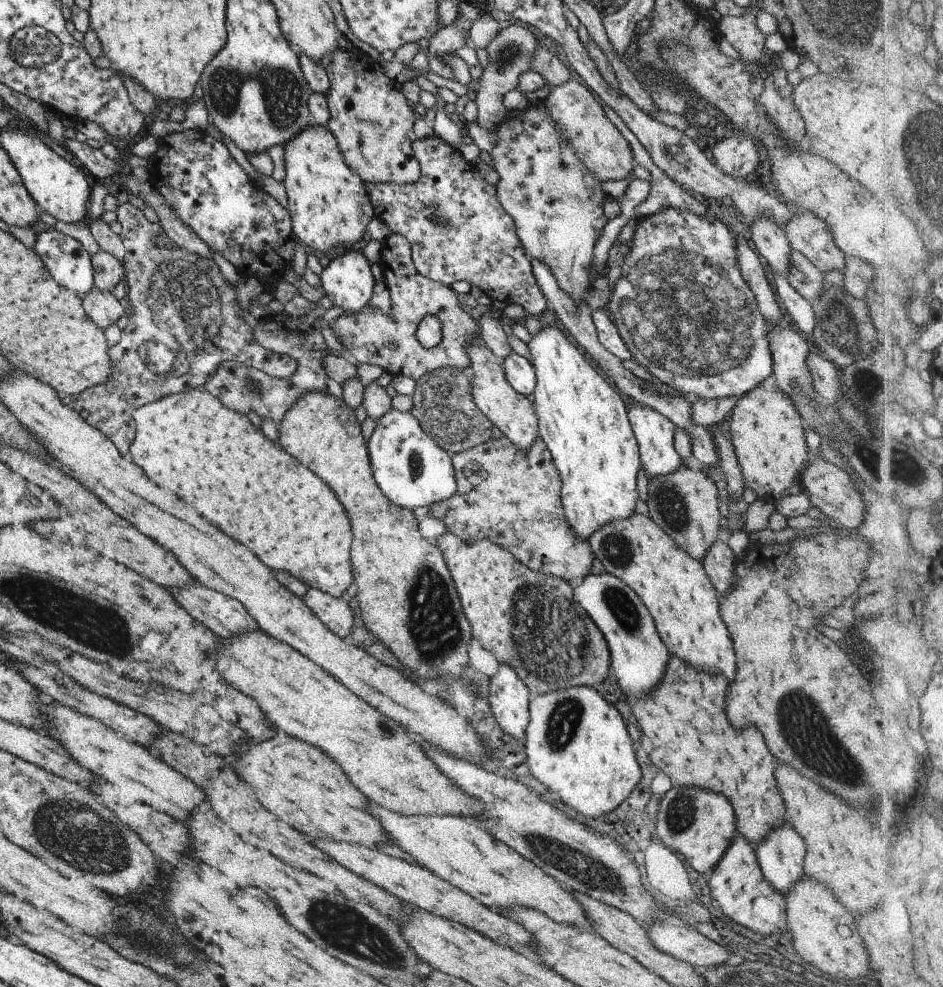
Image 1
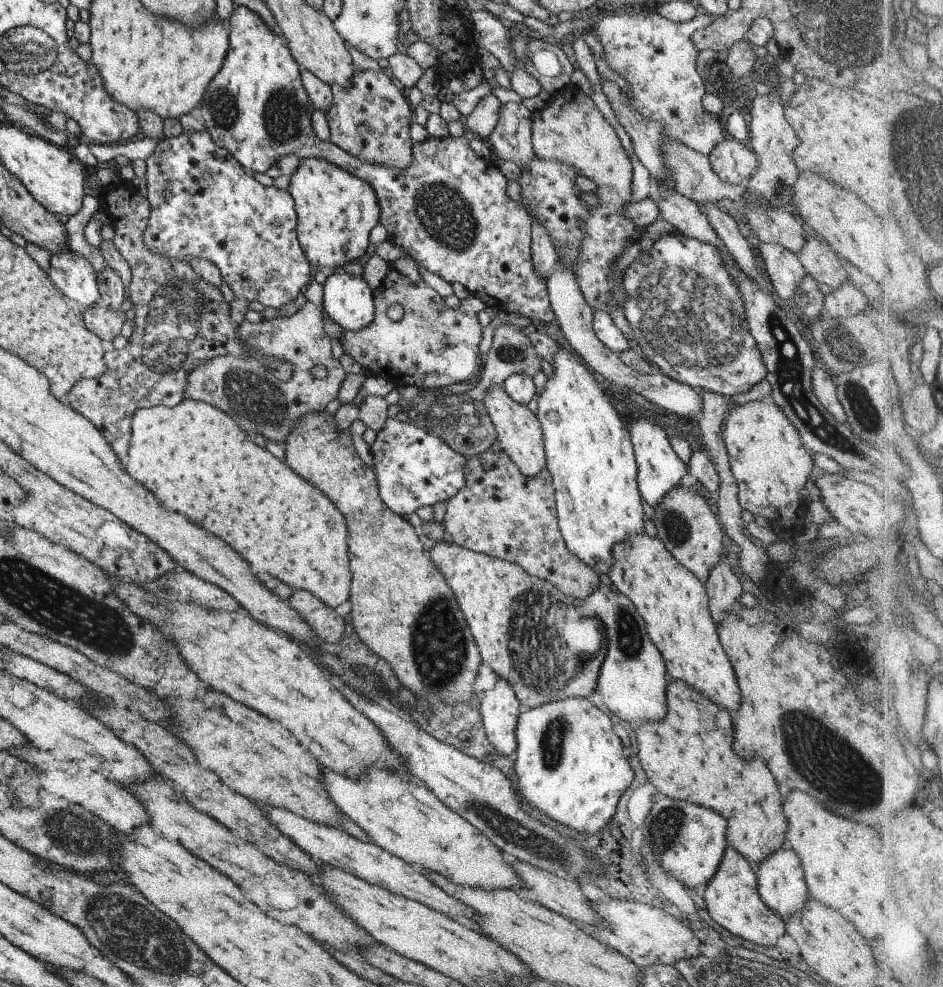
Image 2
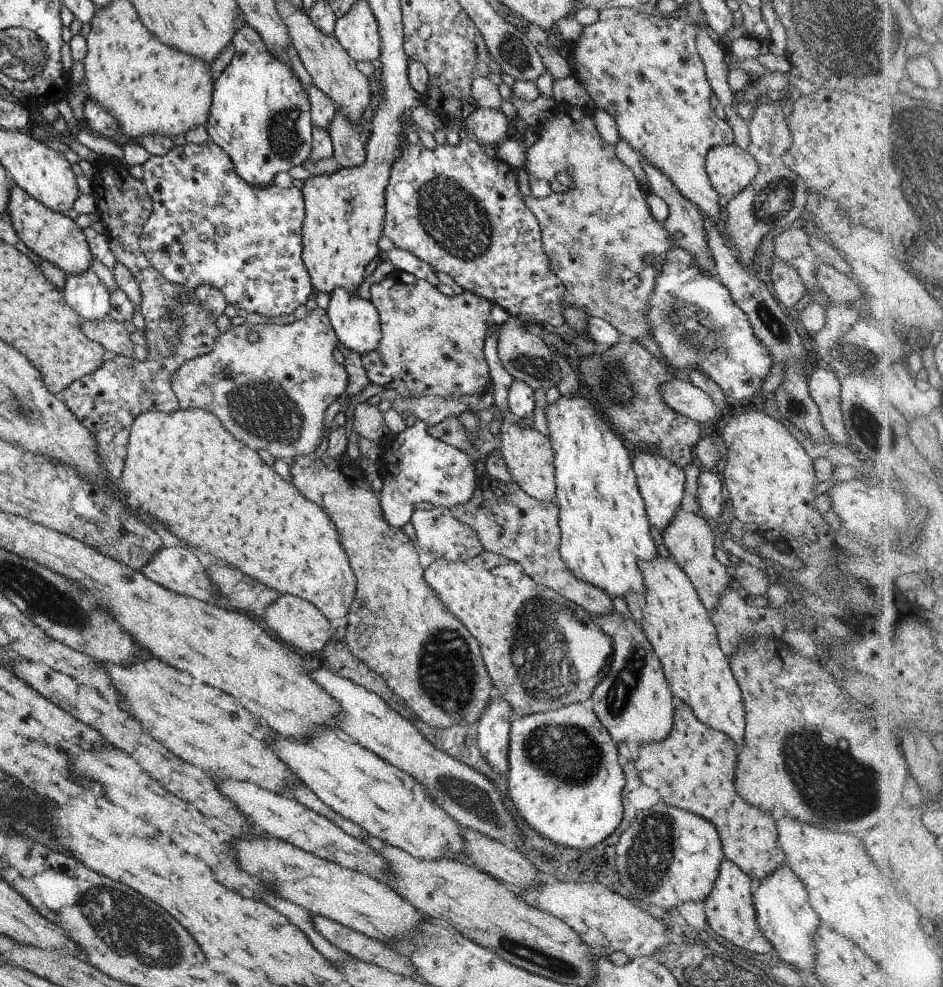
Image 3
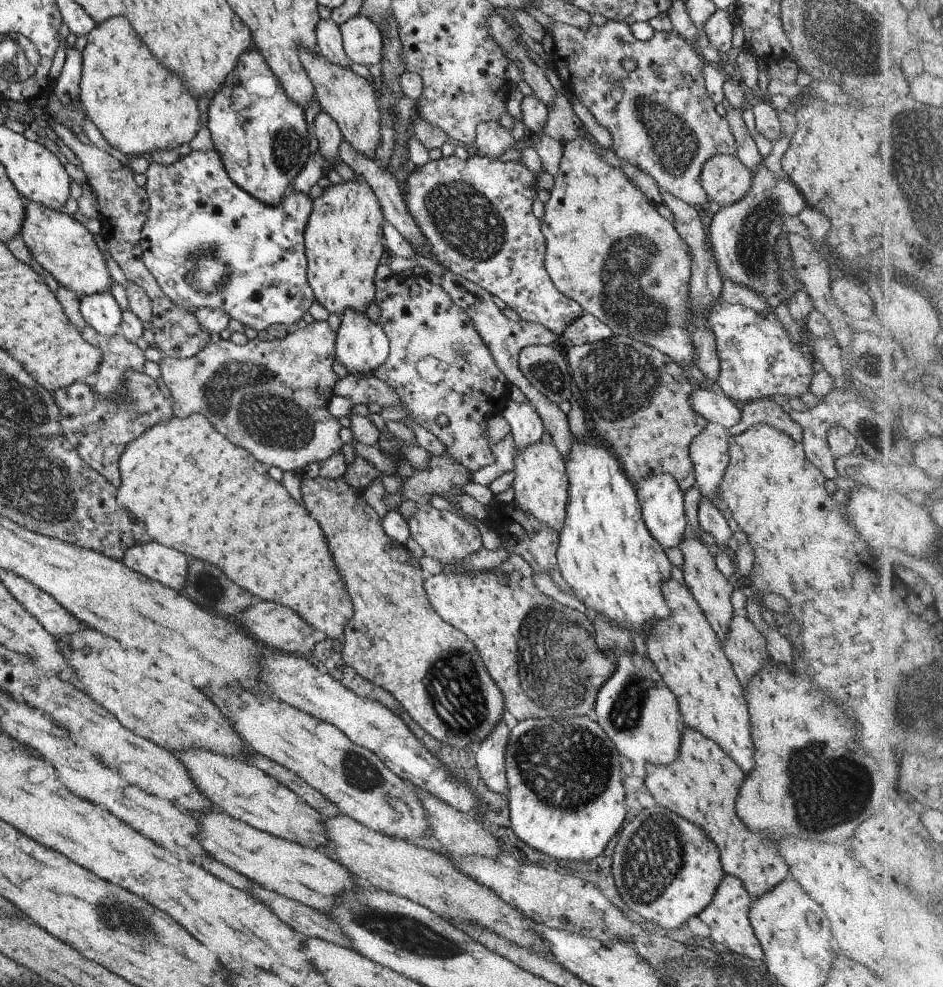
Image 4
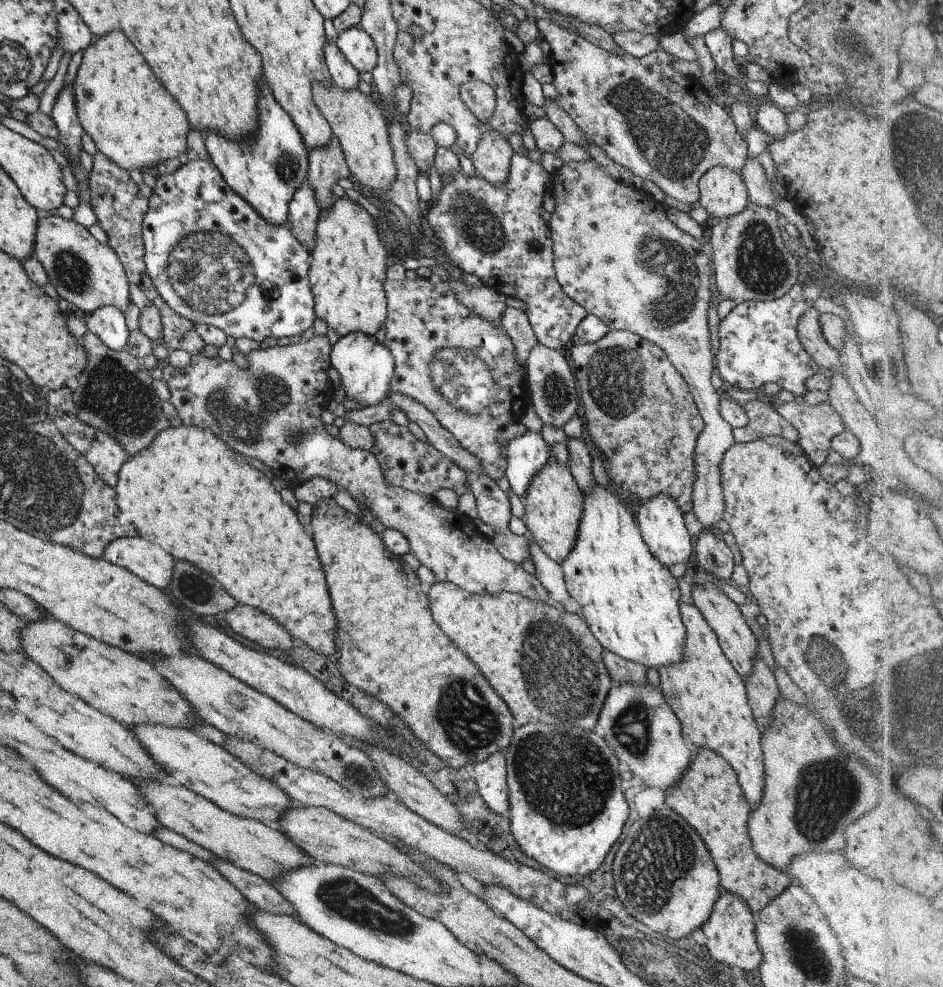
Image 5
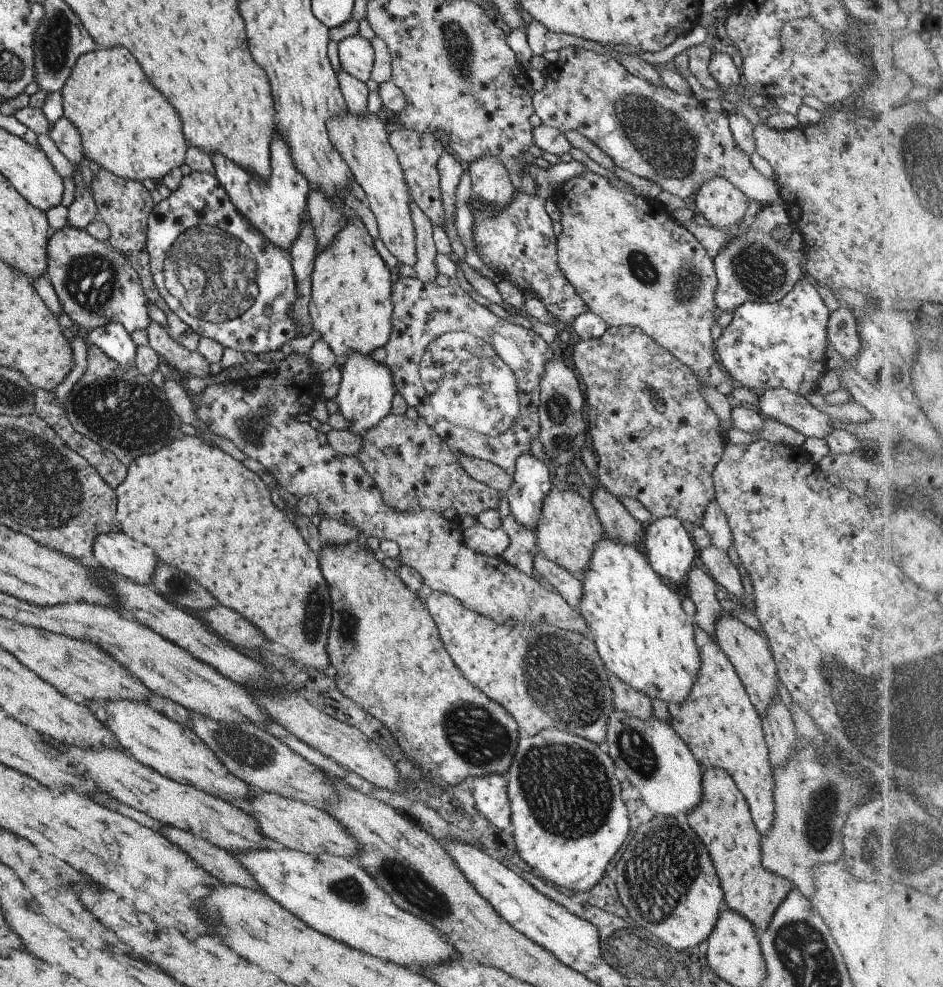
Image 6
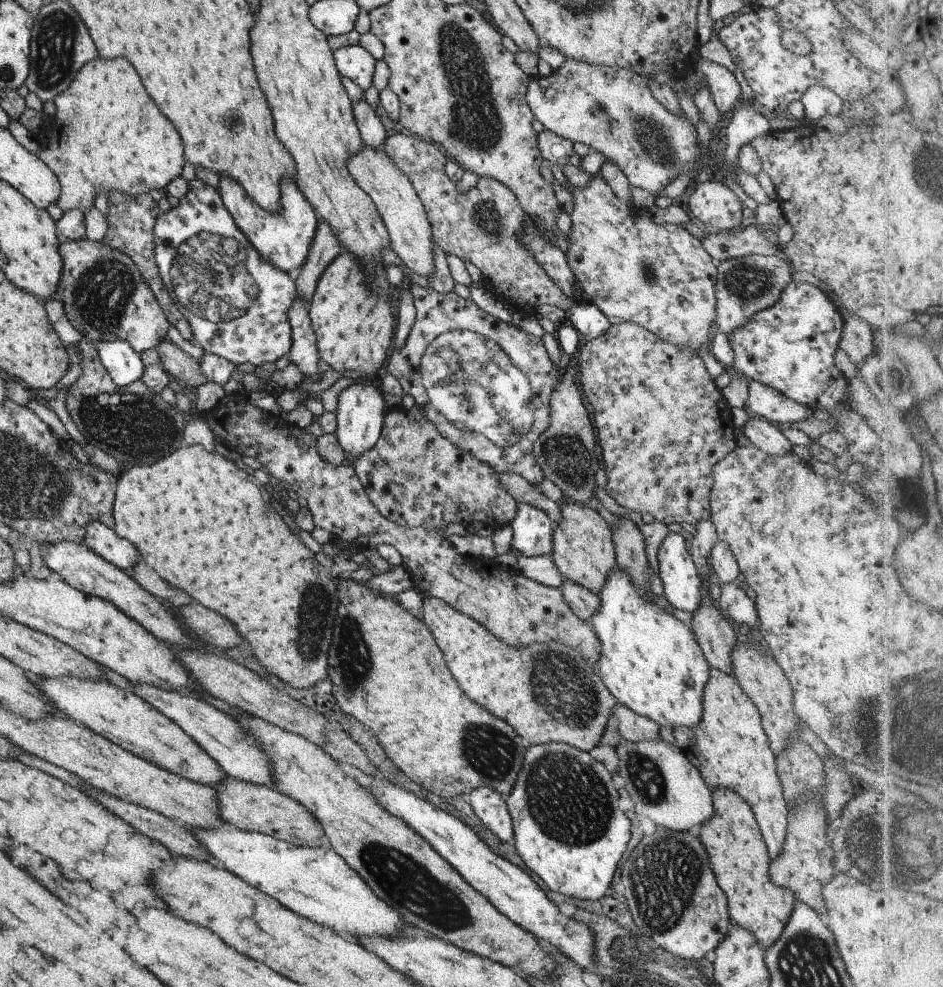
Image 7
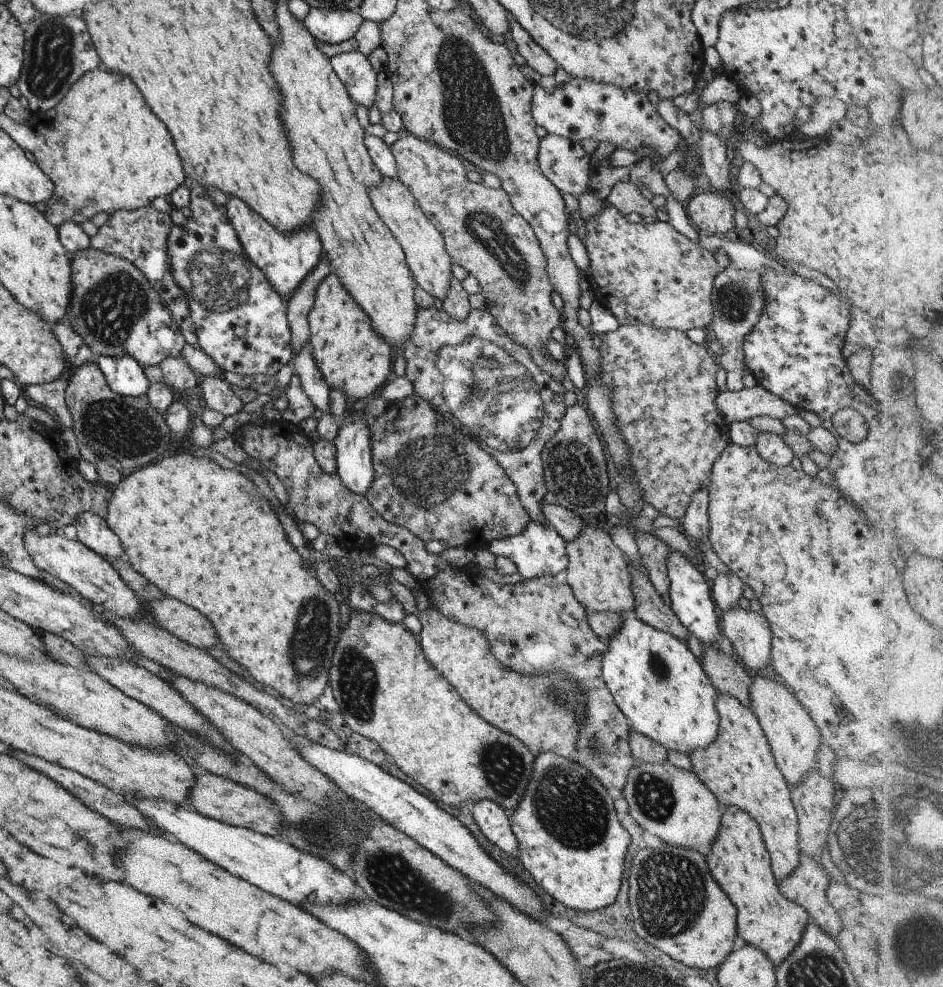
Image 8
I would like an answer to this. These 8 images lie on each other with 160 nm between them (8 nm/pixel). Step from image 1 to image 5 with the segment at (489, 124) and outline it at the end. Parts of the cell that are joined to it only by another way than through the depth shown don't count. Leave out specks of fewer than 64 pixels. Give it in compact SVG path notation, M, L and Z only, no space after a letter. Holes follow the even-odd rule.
M469 80L459 86L459 99L483 124L491 117L495 105L493 89L480 80ZM496 130L483 131L471 154L474 172L492 185L505 182L513 150L506 138Z

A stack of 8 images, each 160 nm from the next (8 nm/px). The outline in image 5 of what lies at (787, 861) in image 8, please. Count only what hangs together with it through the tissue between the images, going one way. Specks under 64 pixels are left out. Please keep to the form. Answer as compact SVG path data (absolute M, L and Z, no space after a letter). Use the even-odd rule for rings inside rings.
M678 602L680 619L684 626L684 643L682 657L679 662L663 665L658 668L659 688L665 697L666 703L671 707L675 716L679 719L681 734L685 741L697 749L705 747L716 752L733 769L739 786L752 807L755 807L761 798L764 785L764 772L762 765L762 750L760 747L760 732L754 721L752 710L746 697L746 688L743 678L725 658L721 647L718 645L716 634L704 621L703 616L695 605Z

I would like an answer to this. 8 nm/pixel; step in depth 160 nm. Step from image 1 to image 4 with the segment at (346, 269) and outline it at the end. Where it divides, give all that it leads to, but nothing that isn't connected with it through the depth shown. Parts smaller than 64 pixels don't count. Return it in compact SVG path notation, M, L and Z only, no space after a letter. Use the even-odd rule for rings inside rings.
M345 309L340 314L340 324L337 328L334 342L334 358L339 360L347 370L347 373L372 374L372 370L379 366L388 353L388 340L381 326L370 321L365 313L351 309Z

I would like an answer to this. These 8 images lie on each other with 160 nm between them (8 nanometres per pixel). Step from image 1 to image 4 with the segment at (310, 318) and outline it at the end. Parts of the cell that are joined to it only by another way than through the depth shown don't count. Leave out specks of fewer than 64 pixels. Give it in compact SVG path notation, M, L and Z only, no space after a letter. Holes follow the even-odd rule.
M312 321L306 324L305 328L299 327L294 332L289 332L281 339L274 340L258 340L256 338L250 339L243 345L233 343L230 339L219 339L217 342L211 342L205 345L197 354L184 359L170 359L169 357L161 357L158 363L160 370L160 383L165 386L172 398L173 415L177 418L185 418L191 413L202 414L213 425L213 428L228 438L235 446L243 448L248 453L253 455L255 460L264 464L267 468L276 466L281 471L285 470L301 470L309 462L319 462L325 460L327 457L339 453L342 442L337 432L341 426L336 418L329 415L326 409L329 399L333 395L332 387L338 381L337 375L331 369L331 364L334 360L334 342L336 333L331 331L327 325L327 321Z

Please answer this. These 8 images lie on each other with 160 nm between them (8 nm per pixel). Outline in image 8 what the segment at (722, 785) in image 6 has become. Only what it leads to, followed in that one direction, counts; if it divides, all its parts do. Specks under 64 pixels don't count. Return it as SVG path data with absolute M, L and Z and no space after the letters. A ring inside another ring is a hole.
M731 805L721 808L721 811L720 825L709 852L704 856L707 868L736 908L736 935L743 942L761 949L773 966L778 965L797 944L808 922L808 914L779 892L770 869L770 856L753 817Z

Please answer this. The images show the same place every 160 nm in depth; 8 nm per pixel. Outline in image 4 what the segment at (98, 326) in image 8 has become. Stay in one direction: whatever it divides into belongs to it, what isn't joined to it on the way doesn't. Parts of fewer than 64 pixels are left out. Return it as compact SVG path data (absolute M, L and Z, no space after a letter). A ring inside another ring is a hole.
M25 200L19 234L33 260L49 272L59 286L72 290L79 298L108 291L113 280L93 235L67 213Z

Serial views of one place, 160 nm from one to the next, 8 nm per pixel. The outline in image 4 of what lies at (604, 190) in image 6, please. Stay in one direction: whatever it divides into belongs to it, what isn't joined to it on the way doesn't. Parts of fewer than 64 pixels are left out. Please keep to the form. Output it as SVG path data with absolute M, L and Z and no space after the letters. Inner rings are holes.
M574 136L571 140L561 141L561 156L559 159L558 170L554 174L554 185L549 191L548 199L543 203L543 216L539 219L540 231L544 238L544 267L549 275L550 281L555 288L564 294L567 298L574 300L582 309L583 313L589 313L597 318L599 322L605 324L612 330L614 335L623 335L631 337L636 341L641 341L649 346L660 350L667 355L673 362L679 366L691 365L692 341L691 329L691 310L687 297L687 281L690 275L689 249L679 238L671 221L665 220L653 206L653 203L646 200L645 195L631 184L631 181L618 168L609 166L609 164L597 152L596 146L592 143L593 139L587 139L585 136ZM709 422L689 443L688 455L701 497L711 500L719 496L718 486L728 463L728 438L726 429Z

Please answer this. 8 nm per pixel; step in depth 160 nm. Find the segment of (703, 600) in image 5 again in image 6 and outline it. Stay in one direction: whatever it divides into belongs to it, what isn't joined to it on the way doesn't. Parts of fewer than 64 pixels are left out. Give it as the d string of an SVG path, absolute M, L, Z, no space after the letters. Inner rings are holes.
M720 610L720 615L714 622L714 642L726 654L729 662L733 665L734 671L737 673L750 703L758 712L760 718L764 715L764 710L771 699L776 694L775 683L776 666L774 665L770 650L768 649L768 640L762 638L759 632L747 627L736 619L731 613Z

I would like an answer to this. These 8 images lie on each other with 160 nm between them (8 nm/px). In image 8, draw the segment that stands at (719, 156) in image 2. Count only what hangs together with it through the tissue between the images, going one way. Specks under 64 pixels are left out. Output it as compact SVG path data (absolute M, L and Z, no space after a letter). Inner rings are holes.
M715 190L695 194L685 201L685 211L690 224L705 236L732 232L733 204Z

